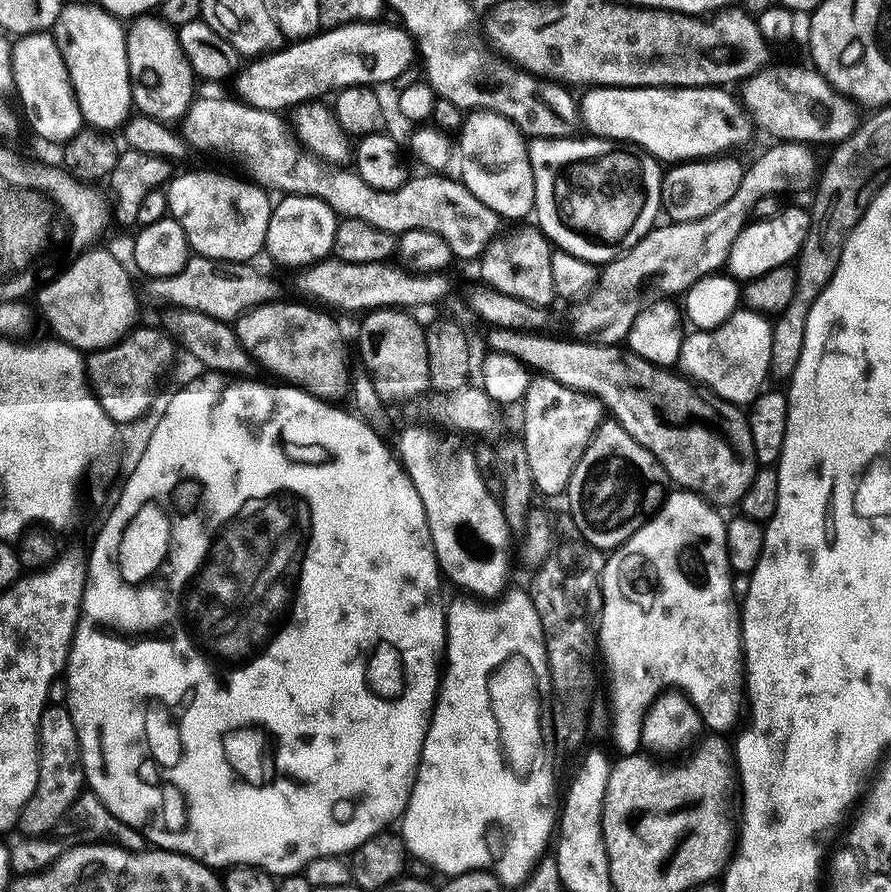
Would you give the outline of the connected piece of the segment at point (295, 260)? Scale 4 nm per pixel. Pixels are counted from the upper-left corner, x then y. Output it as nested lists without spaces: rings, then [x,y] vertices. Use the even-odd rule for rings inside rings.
[[[284,194],[279,198],[281,200],[275,201],[270,222],[266,226],[266,256],[285,264],[286,267],[292,268],[291,270],[307,268],[310,264],[329,259],[333,255],[332,247],[336,237],[336,211],[318,198],[295,194]]]

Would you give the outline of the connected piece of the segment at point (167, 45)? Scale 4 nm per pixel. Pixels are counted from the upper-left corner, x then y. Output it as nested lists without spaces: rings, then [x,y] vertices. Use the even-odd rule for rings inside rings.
[[[159,15],[135,17],[126,32],[128,42],[128,73],[132,87],[132,103],[141,116],[149,116],[159,124],[169,126],[183,121],[192,105],[194,77],[190,62],[182,54],[176,32]]]

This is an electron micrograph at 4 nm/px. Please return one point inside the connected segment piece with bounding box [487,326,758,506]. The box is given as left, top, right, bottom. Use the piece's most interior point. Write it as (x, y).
(703, 442)

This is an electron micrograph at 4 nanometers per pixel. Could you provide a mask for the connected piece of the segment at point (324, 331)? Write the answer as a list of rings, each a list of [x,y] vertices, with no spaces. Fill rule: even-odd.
[[[308,302],[280,303],[259,304],[235,321],[236,337],[239,338],[240,345],[251,354],[261,369],[269,368],[276,375],[273,377],[281,381],[328,400],[335,399],[334,396],[339,392],[347,393],[350,376],[348,380],[344,340],[340,337],[339,326],[328,317],[331,315]]]

